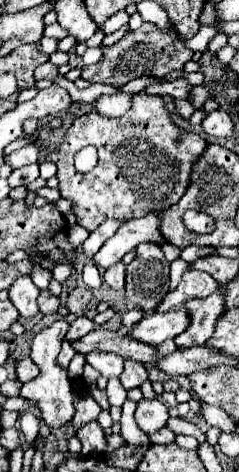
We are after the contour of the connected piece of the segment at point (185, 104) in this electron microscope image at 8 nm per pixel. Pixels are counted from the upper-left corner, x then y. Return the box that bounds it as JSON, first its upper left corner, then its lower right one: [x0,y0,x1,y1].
[175,98,197,120]

